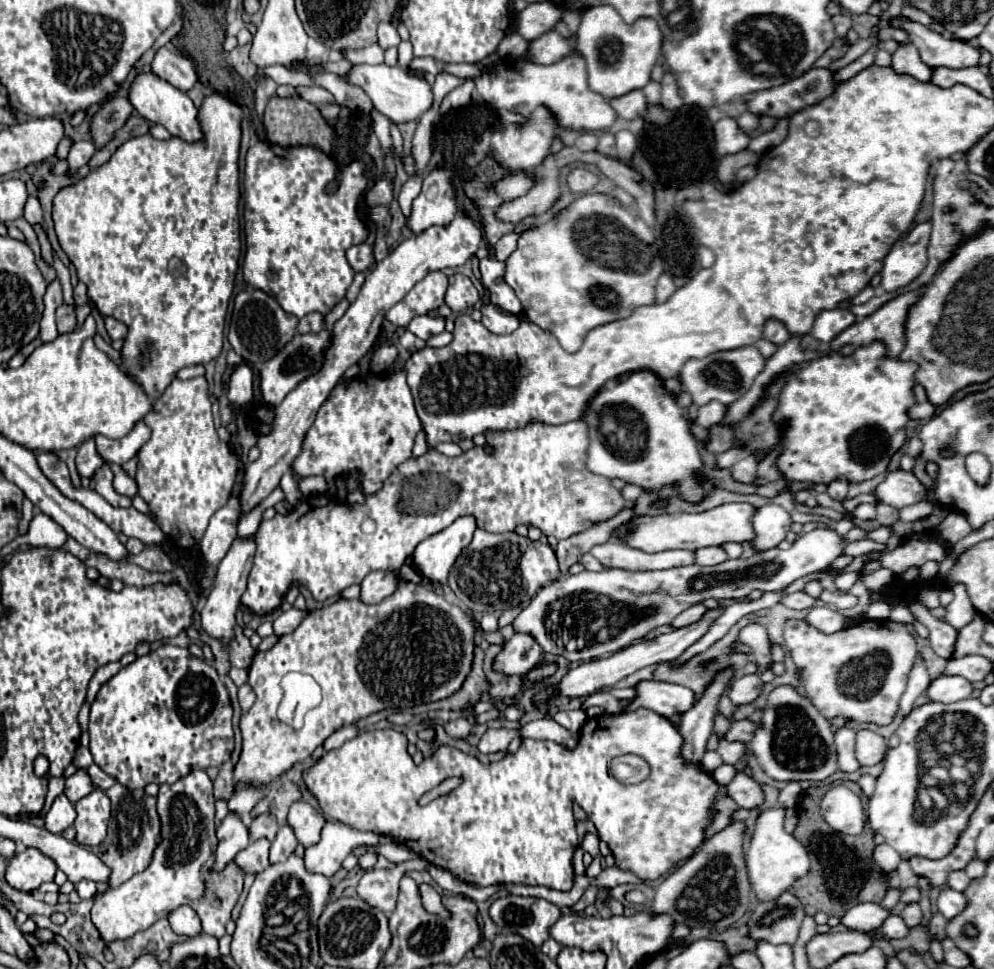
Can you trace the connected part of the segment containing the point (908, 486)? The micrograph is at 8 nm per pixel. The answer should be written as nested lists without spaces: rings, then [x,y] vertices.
[[[903,469],[887,473],[885,481],[877,485],[875,497],[881,503],[887,503],[895,509],[903,509],[907,505],[919,503],[925,497],[925,487],[915,479],[913,473]]]

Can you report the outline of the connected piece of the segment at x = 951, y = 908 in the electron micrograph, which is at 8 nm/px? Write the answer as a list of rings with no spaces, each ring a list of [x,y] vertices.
[[[951,887],[941,889],[941,893],[937,897],[937,911],[943,913],[945,919],[953,919],[955,915],[959,915],[965,905],[967,905],[965,895],[959,891],[953,891]]]

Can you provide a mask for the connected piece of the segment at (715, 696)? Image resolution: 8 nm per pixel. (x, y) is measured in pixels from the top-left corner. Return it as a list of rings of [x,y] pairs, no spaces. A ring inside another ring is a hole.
[[[731,671],[719,673],[713,685],[707,689],[707,693],[695,703],[695,707],[681,715],[681,721],[677,725],[683,737],[681,755],[683,755],[683,761],[689,765],[701,763],[707,739],[713,733],[713,717],[717,713],[719,697],[725,693],[729,679],[731,679]]]

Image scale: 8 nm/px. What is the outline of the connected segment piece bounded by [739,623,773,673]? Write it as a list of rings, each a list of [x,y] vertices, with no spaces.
[[[759,623],[745,625],[745,627],[739,631],[739,641],[751,649],[753,657],[757,659],[759,673],[761,673],[767,665],[773,663],[773,659],[771,659],[771,641],[769,641],[767,631],[765,631],[763,625],[759,625]]]

